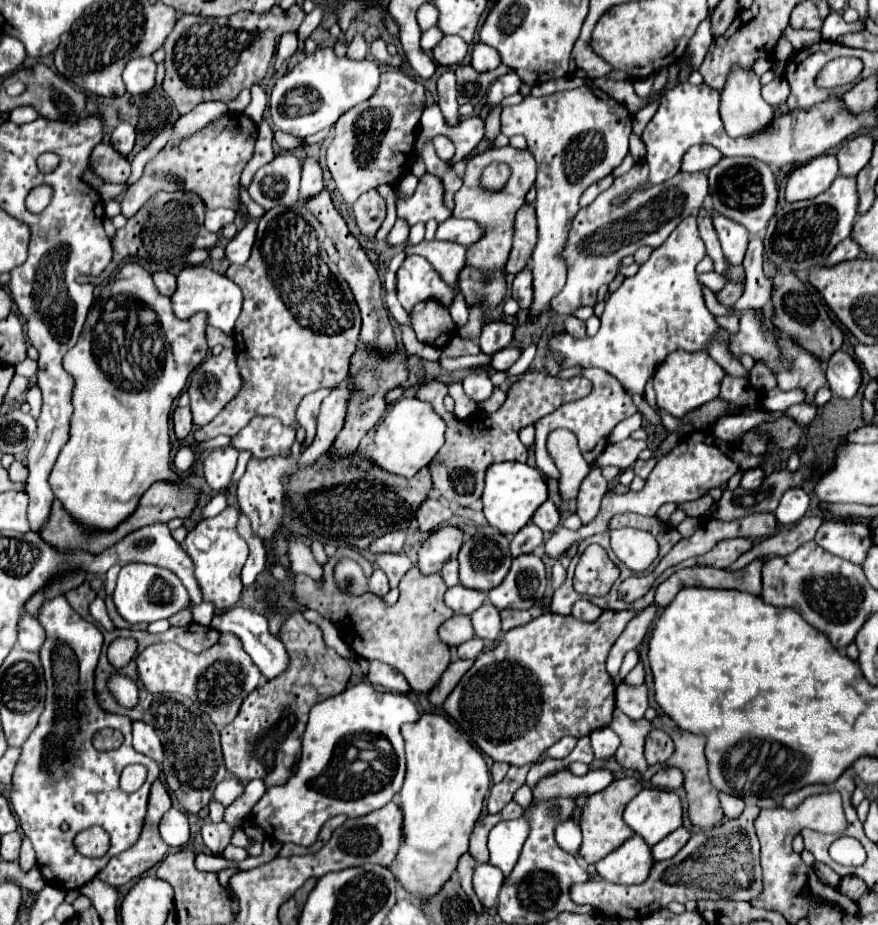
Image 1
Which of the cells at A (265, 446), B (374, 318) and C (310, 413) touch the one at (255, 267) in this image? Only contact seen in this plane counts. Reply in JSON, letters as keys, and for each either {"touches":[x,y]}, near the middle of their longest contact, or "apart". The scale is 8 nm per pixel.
{"A":{"touches":[262,415]},"B":{"touches":[354,299]},"C":{"touches":[304,396]}}

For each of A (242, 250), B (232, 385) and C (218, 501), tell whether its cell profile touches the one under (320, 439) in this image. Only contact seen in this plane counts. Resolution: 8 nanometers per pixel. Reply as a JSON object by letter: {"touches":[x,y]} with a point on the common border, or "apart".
{"A":"apart","B":"apart","C":"apart"}

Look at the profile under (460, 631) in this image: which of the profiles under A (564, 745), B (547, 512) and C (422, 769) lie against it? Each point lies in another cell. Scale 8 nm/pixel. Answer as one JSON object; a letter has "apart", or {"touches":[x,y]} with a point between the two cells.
{"A":"apart","B":"apart","C":"apart"}

